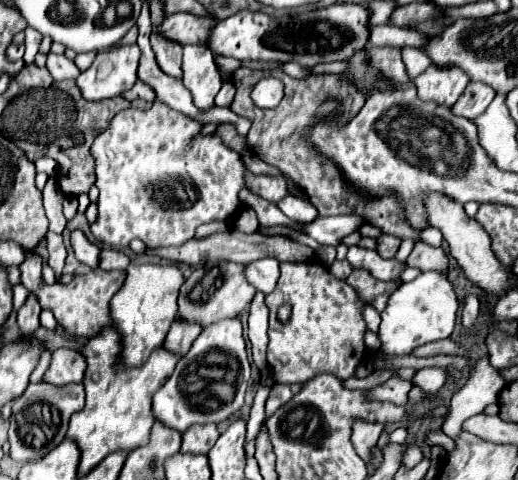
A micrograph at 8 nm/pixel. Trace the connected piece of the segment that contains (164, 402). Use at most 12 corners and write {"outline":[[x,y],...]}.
{"outline":[[241,321],[203,327],[153,415],[185,433],[243,407]]}

